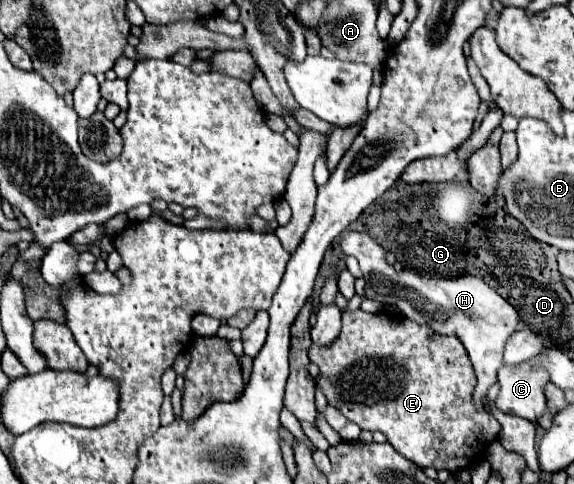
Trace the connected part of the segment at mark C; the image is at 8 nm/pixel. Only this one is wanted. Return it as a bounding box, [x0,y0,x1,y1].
[495,358,549,422]

